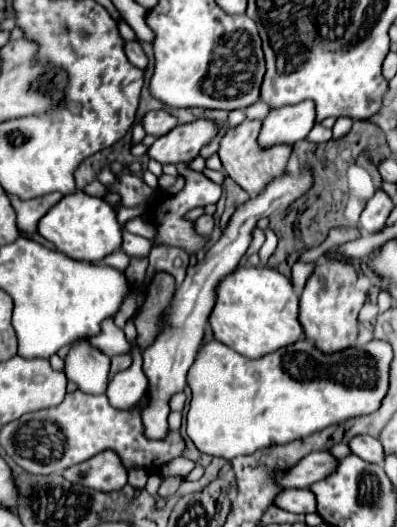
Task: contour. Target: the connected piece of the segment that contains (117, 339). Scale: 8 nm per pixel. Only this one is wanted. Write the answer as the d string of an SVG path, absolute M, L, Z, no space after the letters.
M112 319L104 321L104 323L102 323L102 333L100 333L100 337L96 335L96 337L92 337L88 343L90 343L92 347L104 351L108 357L124 355L124 353L130 353L130 351L132 351L130 343L128 343L126 337L124 337L124 331L118 329Z

